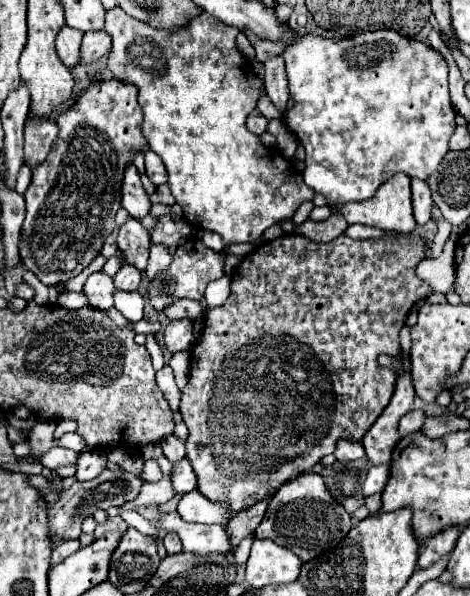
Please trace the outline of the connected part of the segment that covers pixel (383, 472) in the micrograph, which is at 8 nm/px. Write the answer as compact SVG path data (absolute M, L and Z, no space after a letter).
M389 463L385 465L373 465L367 473L367 479L365 479L365 485L363 485L363 493L365 495L373 495L373 493L381 493L385 483L387 483L387 477L389 477Z

